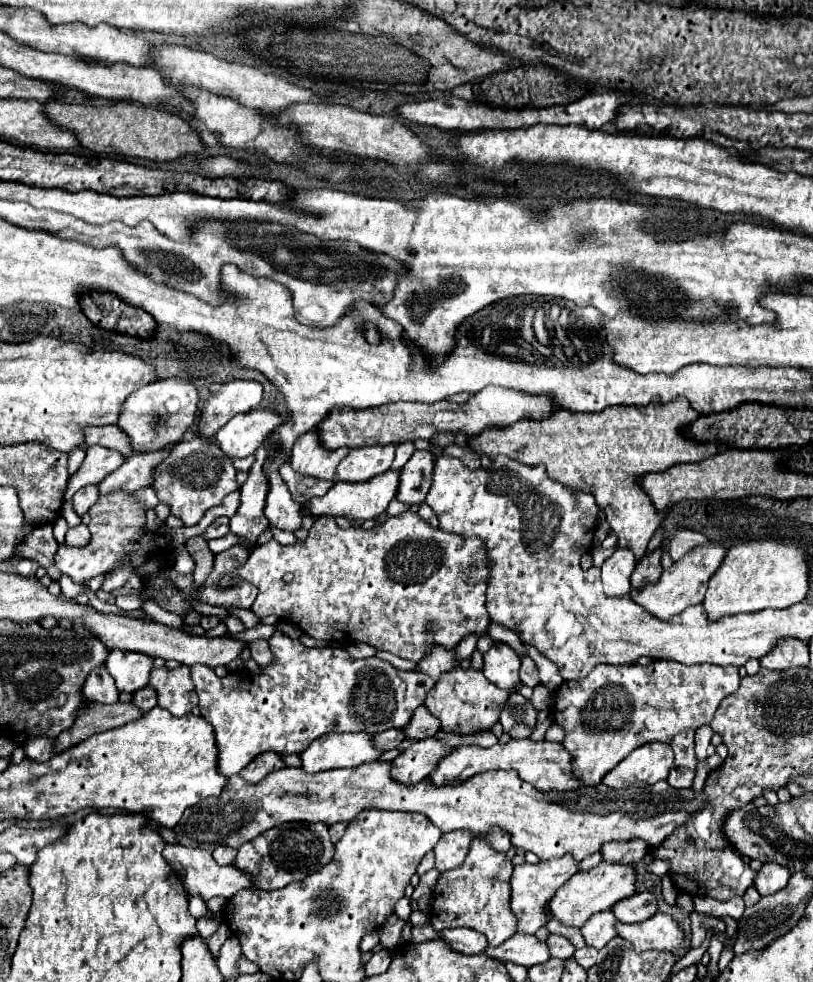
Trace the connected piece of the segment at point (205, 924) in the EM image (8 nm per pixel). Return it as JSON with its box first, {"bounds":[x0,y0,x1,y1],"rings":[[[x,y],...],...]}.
{"bounds":[197,917,219,939],"rings":[[[201,917],[201,919],[197,919],[197,929],[199,929],[199,935],[203,937],[203,939],[207,939],[207,937],[211,937],[215,931],[217,931],[217,927],[219,927],[219,921],[215,921],[215,919],[209,919],[209,917]]]}

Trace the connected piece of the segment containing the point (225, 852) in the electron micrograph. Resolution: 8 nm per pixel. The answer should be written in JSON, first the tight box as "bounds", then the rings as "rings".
{"bounds":[213,847,237,865],"rings":[[[217,847],[213,851],[213,857],[219,865],[233,865],[235,863],[235,857],[237,857],[237,849],[231,849],[231,847]]]}

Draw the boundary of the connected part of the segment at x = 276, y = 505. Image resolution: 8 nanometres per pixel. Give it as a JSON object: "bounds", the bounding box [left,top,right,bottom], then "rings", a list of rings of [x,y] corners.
{"bounds":[265,451,301,531],"rings":[[[271,451],[271,459],[267,459],[267,477],[271,483],[267,503],[265,503],[265,515],[269,519],[269,527],[283,529],[283,531],[297,531],[301,527],[301,505],[295,503],[287,491],[287,485],[279,479],[279,463],[289,461],[281,451]]]}

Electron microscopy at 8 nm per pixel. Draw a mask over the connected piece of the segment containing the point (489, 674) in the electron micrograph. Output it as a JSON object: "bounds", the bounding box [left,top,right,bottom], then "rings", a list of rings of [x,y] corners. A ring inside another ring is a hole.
{"bounds":[483,643,521,691],"rings":[[[493,643],[483,655],[483,675],[499,689],[515,691],[521,685],[519,665],[521,657],[505,643]]]}

